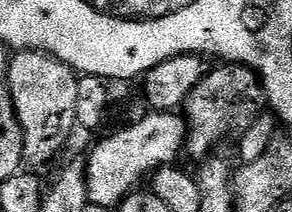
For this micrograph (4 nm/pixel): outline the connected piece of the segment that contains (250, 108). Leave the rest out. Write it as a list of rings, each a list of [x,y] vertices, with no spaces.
[[[240,63],[214,66],[183,108],[183,118],[187,124],[188,154],[193,154],[197,159],[202,158],[201,160],[212,156],[216,147],[221,147],[232,139],[232,143],[240,140],[266,111],[265,86],[261,84],[261,77],[256,71],[243,67]]]

